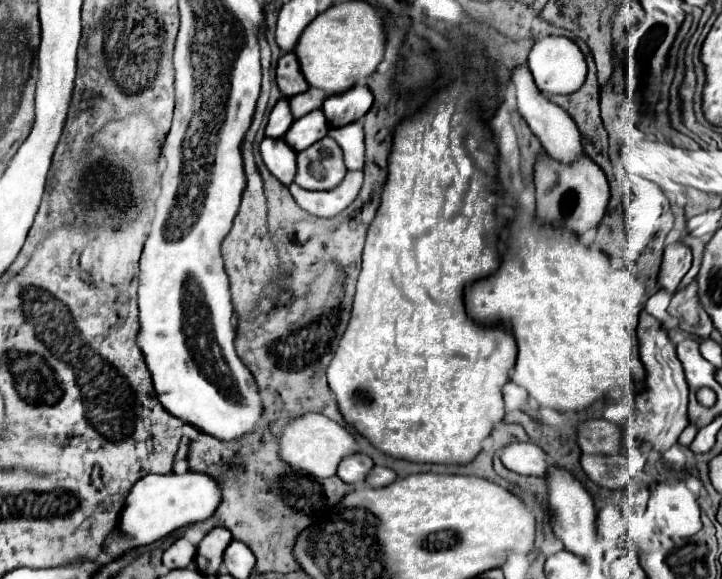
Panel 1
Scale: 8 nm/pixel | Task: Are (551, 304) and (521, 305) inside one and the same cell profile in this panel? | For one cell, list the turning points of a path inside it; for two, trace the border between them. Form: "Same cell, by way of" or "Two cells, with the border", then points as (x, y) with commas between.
Same cell, by way of (536, 306)

